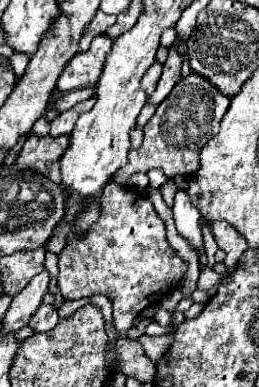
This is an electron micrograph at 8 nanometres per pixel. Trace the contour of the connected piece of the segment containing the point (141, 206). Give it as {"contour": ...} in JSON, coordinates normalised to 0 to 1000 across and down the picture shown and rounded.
{"contour":[[[432,468],[402,478],[394,496],[386,566],[324,612],[278,602],[255,623],[255,643],[224,661],[220,731],[247,773],[317,773],[371,757],[432,773],[448,850],[479,860],[517,840],[541,804],[618,783],[633,757],[687,742],[718,680],[656,638],[633,571],[564,509],[510,483],[471,483]]]}

